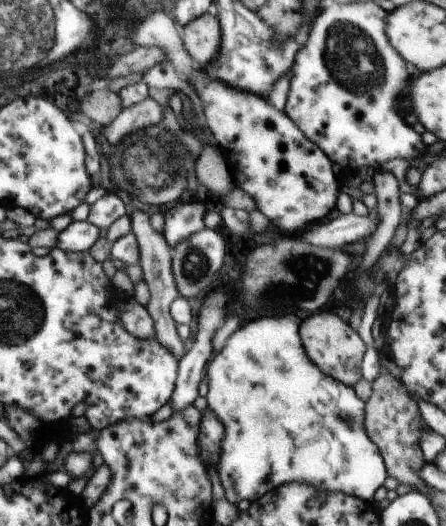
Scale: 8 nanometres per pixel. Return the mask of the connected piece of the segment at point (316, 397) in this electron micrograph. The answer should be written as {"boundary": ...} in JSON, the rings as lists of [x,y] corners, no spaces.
{"boundary":[[[273,314],[271,318],[259,318],[259,320],[241,324],[225,340],[225,345],[221,348],[221,351],[213,356],[213,359],[210,360],[209,365],[206,367],[205,379],[208,383],[207,395],[205,397],[206,406],[214,415],[214,418],[223,426],[223,435],[219,446],[220,452],[218,453],[218,460],[213,467],[218,475],[218,486],[225,491],[224,499],[232,505],[236,505],[240,500],[247,500],[249,503],[253,500],[257,501],[265,492],[269,492],[269,490],[273,490],[273,488],[277,488],[281,484],[287,484],[287,482],[309,484],[309,486],[313,486],[315,491],[344,493],[345,495],[352,495],[364,501],[372,502],[375,488],[382,486],[385,478],[388,476],[376,444],[365,435],[362,428],[364,403],[355,396],[351,387],[332,380],[328,375],[324,376],[308,360],[299,334],[300,319],[301,316],[298,315],[285,316],[285,314]]]}

